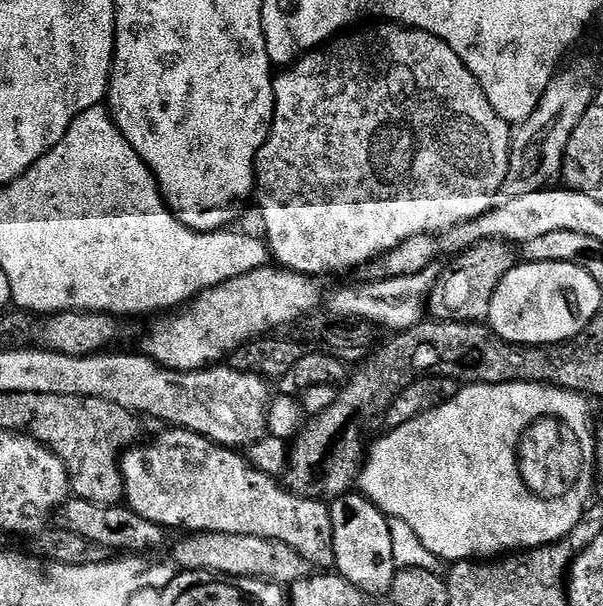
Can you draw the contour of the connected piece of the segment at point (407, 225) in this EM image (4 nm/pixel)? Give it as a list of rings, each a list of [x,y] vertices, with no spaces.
[[[378,22],[373,26],[375,28],[366,28],[363,32],[347,31],[325,46],[302,54],[306,56],[299,55],[287,67],[291,67],[287,72],[274,76],[274,119],[270,121],[270,134],[254,160],[256,200],[258,196],[269,255],[273,259],[275,256],[281,267],[299,272],[301,276],[323,278],[333,272],[350,272],[369,260],[377,261],[408,238],[438,236],[457,224],[474,220],[495,207],[508,174],[511,125],[500,119],[496,110],[492,110],[476,78],[460,62],[452,48],[432,34],[404,28],[401,24]]]

